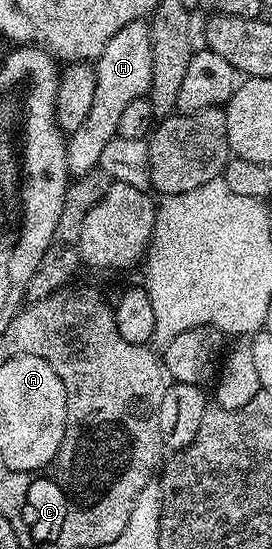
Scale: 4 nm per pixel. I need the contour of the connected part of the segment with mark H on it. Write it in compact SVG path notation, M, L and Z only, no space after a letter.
M137 20L124 26L124 30L116 30L116 34L112 34L112 42L108 42L108 46L104 46L99 54L94 73L96 94L92 94L92 110L88 110L88 118L84 118L80 130L69 133L66 142L71 177L83 176L88 174L88 170L98 167L104 146L108 146L108 142L112 142L112 138L118 135L120 113L135 98L149 93L152 82L152 38L149 23Z

